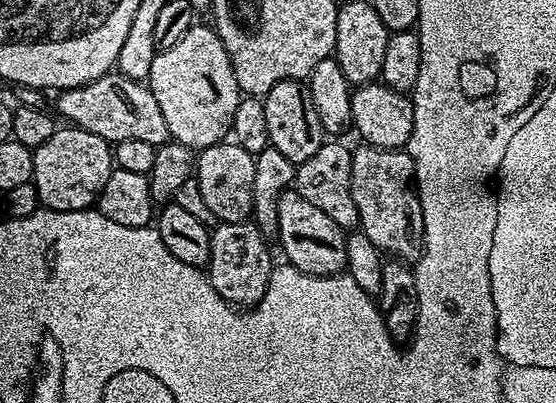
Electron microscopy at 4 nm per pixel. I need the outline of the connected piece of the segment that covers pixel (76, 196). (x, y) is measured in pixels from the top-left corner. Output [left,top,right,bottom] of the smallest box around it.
[33,125,114,211]

